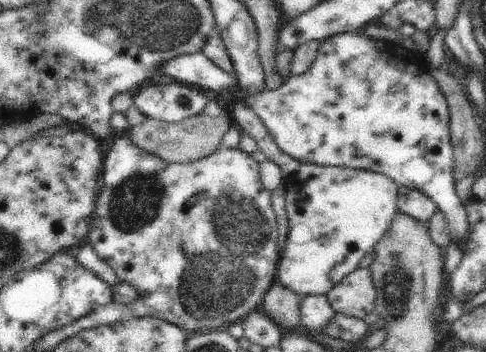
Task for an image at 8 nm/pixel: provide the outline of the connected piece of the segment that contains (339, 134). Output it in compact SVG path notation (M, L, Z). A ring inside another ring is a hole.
M343 32L327 38L317 50L311 67L305 73L298 76L291 76L283 82L281 87L269 91L266 87L254 96L245 97L245 101L255 110L255 113L263 120L266 128L271 132L279 149L294 157L302 164L317 164L321 166L345 166L360 170L371 170L388 175L401 186L422 191L430 197L447 218L450 240L456 243L463 251L468 241L468 219L466 207L462 204L456 193L456 181L454 180L454 156L455 151L450 140L450 109L446 97L439 89L434 77L430 74L430 65L427 57L410 50L399 43L385 40L364 38L356 32Z

